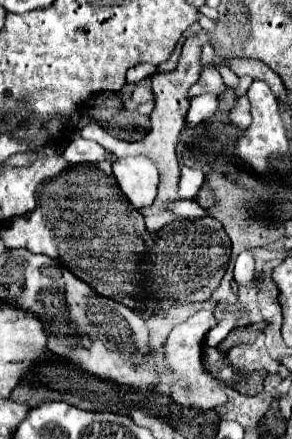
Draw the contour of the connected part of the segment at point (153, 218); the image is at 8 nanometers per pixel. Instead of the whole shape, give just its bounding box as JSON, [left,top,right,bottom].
[80,31,210,233]

